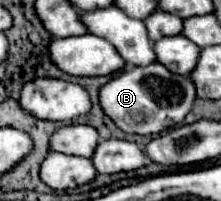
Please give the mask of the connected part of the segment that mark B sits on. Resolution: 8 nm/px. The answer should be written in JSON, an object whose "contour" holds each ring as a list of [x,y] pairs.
{"contour":[[[161,62],[149,66],[131,66],[101,88],[101,106],[105,114],[123,130],[133,134],[159,134],[185,120],[197,98],[189,76],[169,72]]]}

